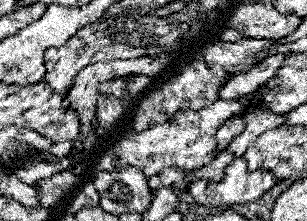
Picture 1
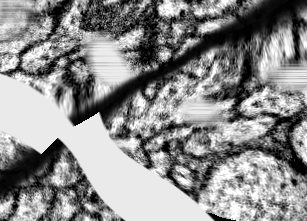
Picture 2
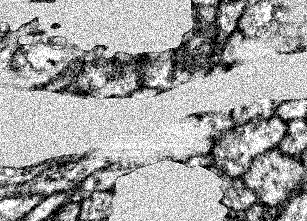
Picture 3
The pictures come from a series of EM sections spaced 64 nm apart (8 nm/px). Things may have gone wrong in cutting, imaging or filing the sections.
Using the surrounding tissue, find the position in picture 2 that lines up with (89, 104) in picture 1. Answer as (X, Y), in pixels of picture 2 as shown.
(87, 86)

